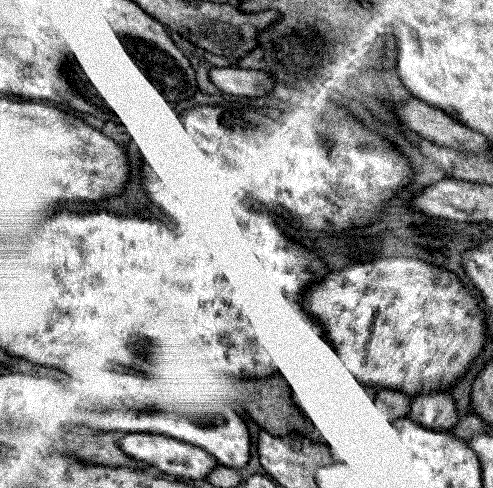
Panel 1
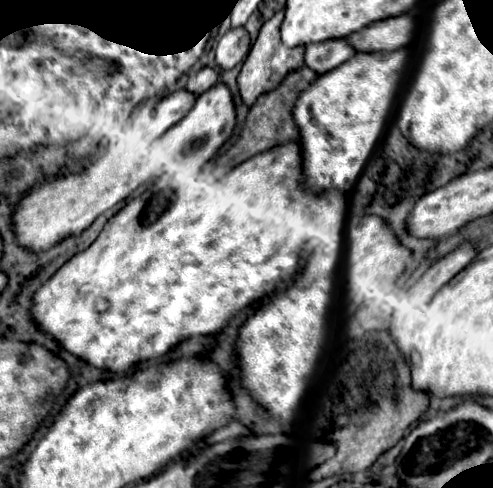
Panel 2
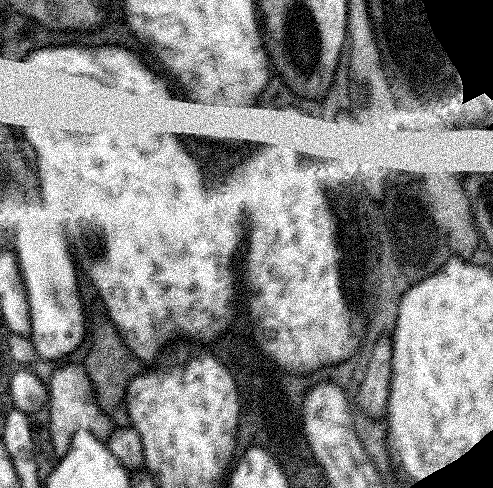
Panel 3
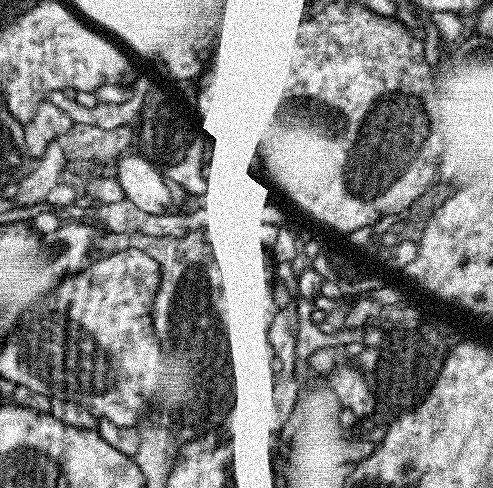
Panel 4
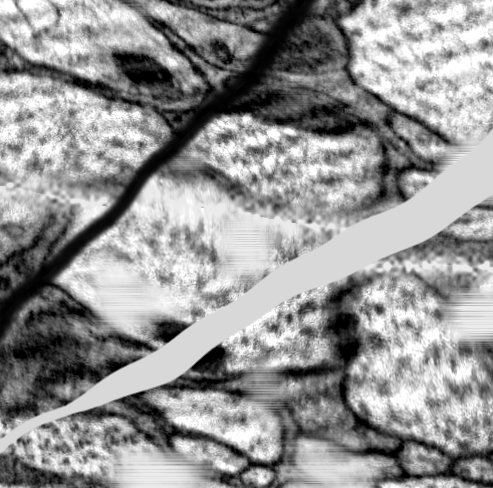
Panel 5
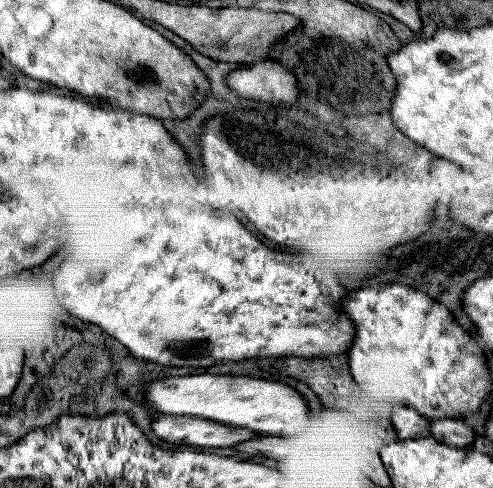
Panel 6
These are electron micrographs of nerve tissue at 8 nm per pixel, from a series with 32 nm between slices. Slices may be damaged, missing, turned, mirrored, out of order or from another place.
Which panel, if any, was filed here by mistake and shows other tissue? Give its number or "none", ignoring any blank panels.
4

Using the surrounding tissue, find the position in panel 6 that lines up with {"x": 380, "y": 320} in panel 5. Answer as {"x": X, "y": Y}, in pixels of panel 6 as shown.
{"x": 369, "y": 316}

